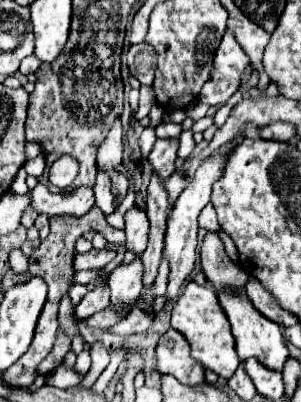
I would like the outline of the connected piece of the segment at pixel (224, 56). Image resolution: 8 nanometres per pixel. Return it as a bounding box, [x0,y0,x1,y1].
[199,29,251,105]

